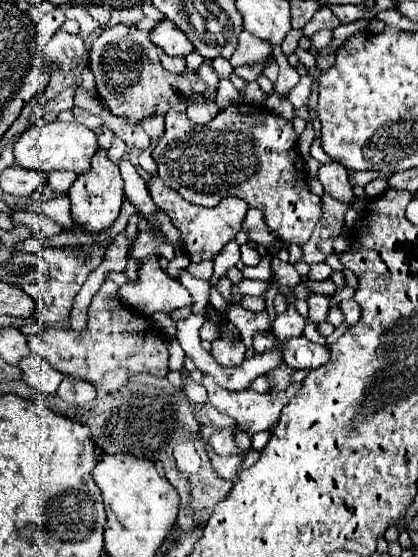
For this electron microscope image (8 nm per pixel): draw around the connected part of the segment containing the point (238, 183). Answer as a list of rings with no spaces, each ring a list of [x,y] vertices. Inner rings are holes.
[[[189,101],[165,115],[165,133],[153,149],[157,175],[185,201],[217,207],[225,197],[239,197],[265,215],[269,229],[287,243],[303,245],[323,217],[323,201],[307,187],[303,161],[295,151],[293,123],[245,103],[221,109],[215,119],[197,125],[187,117]]]

